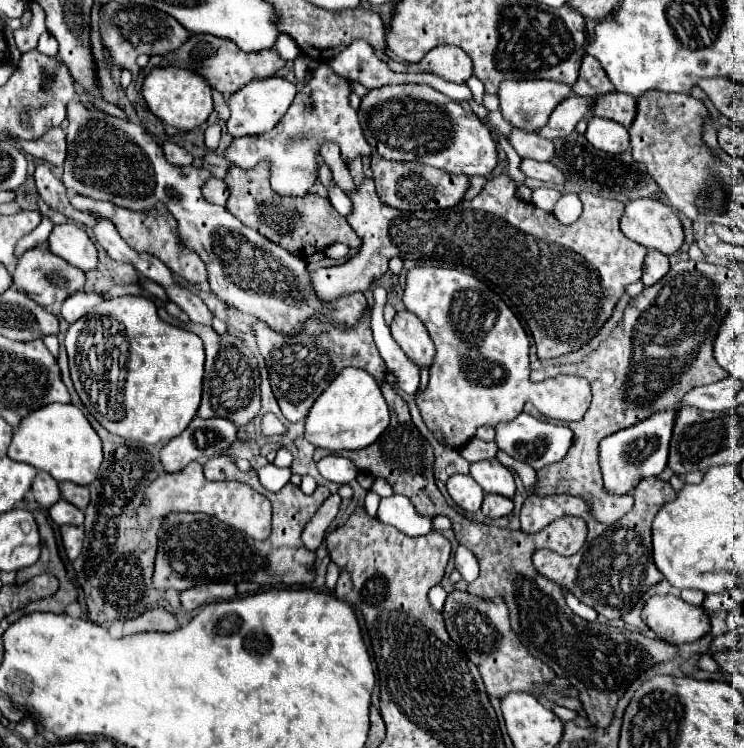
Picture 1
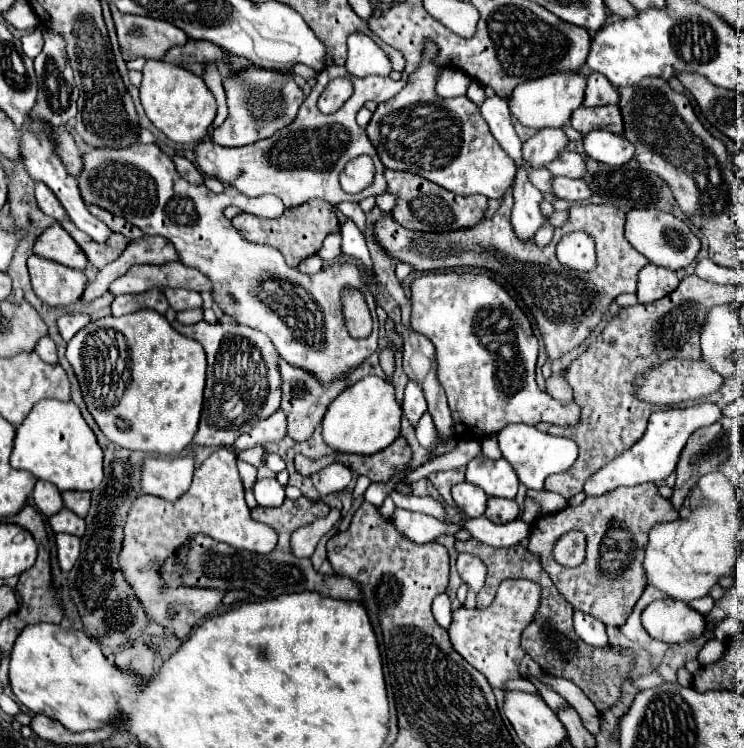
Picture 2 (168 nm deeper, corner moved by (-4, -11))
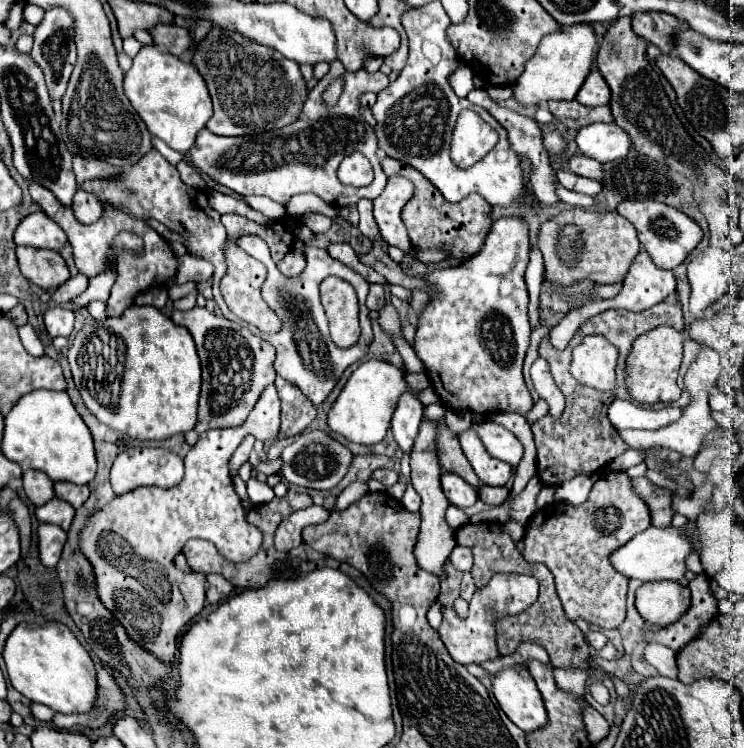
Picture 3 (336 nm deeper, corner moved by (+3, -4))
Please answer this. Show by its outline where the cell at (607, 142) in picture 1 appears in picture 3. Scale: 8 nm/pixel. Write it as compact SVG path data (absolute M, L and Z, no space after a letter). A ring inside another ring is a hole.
M592 123L578 131L578 149L600 163L624 159L630 149L630 137L616 123Z

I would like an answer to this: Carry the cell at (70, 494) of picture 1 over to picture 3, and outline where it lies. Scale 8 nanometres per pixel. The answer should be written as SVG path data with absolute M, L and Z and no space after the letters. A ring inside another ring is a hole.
M54 483L54 491L58 499L68 501L74 509L78 509L88 499L88 485L74 485L74 483Z

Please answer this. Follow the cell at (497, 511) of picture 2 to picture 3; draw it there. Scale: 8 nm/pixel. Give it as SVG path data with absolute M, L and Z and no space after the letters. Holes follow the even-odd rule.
M480 487L478 491L480 501L486 505L502 505L508 499L508 489L506 487Z

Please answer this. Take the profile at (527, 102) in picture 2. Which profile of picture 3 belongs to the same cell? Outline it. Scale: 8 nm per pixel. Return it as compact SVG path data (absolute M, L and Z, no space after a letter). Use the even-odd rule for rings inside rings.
M570 25L562 27L560 33L548 35L540 41L538 51L526 61L524 73L512 85L514 99L524 105L540 105L542 101L570 101L576 97L586 75L590 73L592 59L596 55L596 35L592 25Z

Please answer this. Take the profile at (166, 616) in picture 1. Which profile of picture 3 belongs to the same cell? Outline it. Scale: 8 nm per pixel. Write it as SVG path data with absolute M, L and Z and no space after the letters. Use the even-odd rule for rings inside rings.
M100 665L98 669L98 699L96 707L90 713L78 713L78 715L54 715L52 725L58 729L100 729L108 723L110 717L122 715L126 709L126 693L116 683L116 677L112 677L112 669L104 669Z

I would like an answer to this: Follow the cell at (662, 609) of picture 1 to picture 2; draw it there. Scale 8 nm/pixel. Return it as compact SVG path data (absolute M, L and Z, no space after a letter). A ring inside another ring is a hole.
M673 598L651 602L643 610L641 622L649 636L667 644L689 642L705 632L705 616L693 610L687 602Z

